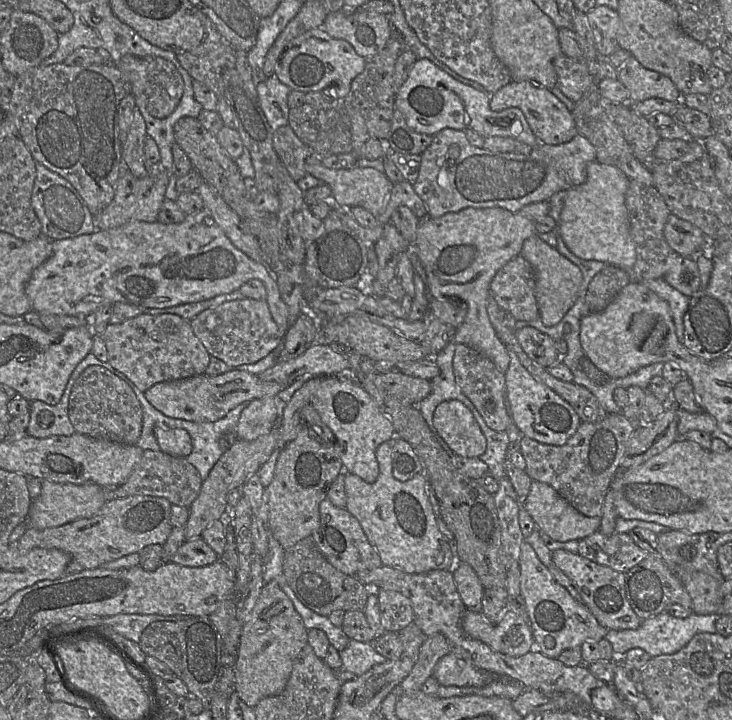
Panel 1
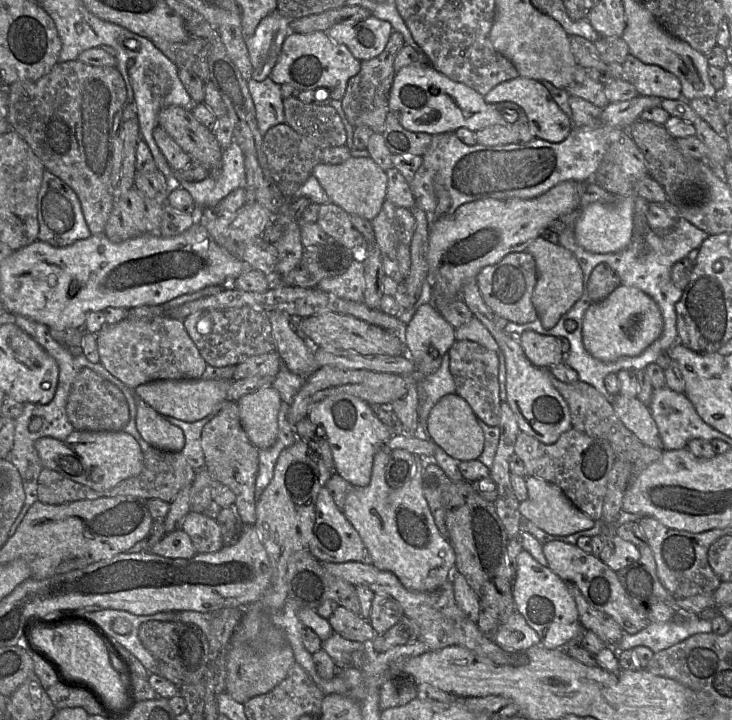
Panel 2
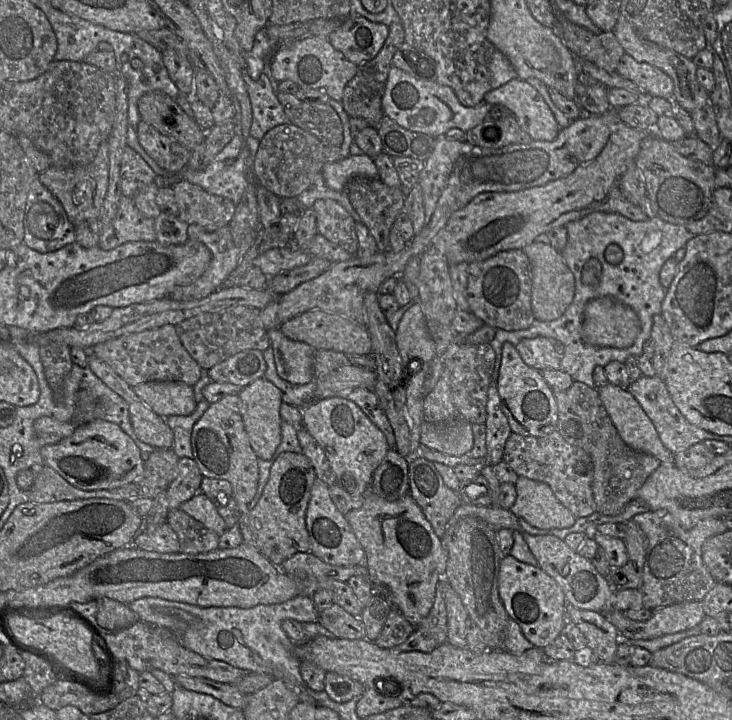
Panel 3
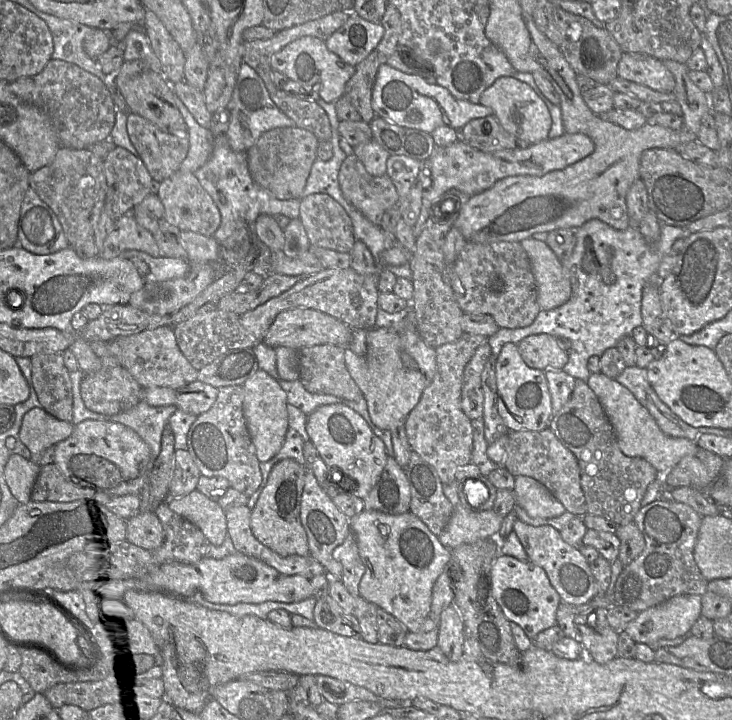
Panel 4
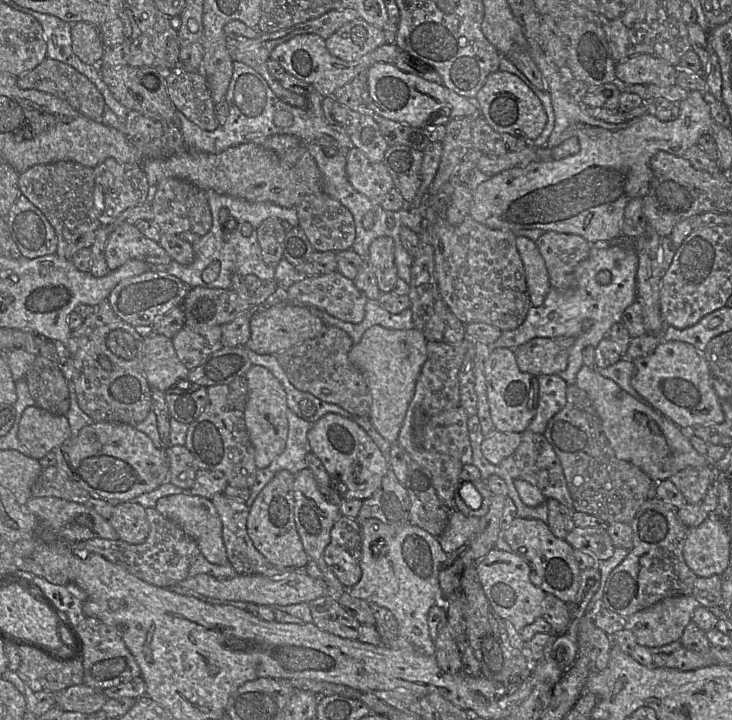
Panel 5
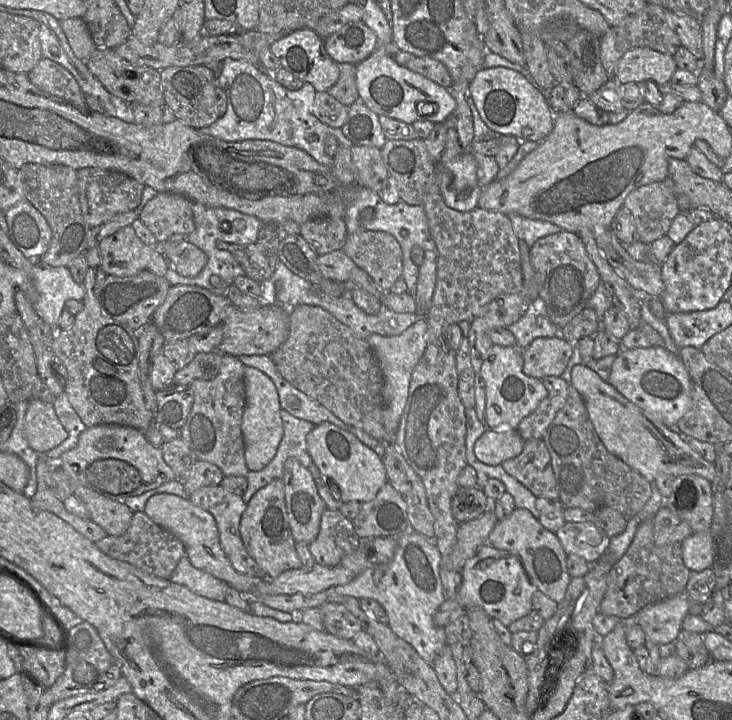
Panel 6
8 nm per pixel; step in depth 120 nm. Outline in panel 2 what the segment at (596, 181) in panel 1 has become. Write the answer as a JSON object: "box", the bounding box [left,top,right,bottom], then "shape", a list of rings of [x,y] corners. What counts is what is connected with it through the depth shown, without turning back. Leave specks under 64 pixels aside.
{"box":[574,194,635,254],"shape":[[[635,194],[619,198],[614,203],[594,202],[583,208],[574,226],[576,243],[595,254],[615,253],[624,250],[632,240]]]}

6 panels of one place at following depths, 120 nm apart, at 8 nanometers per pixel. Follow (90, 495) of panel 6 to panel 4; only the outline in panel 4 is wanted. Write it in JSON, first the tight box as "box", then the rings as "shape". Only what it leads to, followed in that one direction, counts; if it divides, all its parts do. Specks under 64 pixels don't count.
{"box":[126,511,164,550],"shape":[[[139,511],[126,520],[126,542],[147,550],[155,550],[163,544],[164,537],[163,526],[153,511]]]}

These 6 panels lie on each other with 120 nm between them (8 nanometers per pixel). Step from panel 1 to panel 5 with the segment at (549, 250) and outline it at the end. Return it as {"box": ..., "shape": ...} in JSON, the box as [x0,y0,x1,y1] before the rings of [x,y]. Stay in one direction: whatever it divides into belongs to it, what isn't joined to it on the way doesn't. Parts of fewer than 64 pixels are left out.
{"box":[517,237,551,306],"shape":[[[517,237],[517,247],[524,262],[531,303],[540,306],[551,288],[545,260],[535,240]]]}

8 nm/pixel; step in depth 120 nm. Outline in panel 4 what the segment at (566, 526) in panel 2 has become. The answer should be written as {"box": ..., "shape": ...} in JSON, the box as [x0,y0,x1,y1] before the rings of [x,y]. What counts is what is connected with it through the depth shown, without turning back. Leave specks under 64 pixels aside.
{"box":[514,476,566,518],"shape":[[[516,476],[514,494],[516,505],[533,518],[555,518],[566,512],[564,505],[550,490],[532,477]]]}

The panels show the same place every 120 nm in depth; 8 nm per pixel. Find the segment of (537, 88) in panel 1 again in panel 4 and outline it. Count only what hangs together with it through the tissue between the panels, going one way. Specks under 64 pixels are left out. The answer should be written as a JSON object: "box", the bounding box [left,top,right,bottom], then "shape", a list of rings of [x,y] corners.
{"box":[480,76,551,144],"shape":[[[510,76],[500,77],[482,93],[480,103],[490,107],[500,125],[516,138],[529,144],[537,144],[549,138],[551,114],[528,84]]]}

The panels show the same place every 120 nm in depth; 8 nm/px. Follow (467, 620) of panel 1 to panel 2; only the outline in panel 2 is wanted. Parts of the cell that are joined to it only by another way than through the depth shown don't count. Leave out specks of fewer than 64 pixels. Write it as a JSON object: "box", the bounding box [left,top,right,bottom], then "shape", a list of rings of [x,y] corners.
{"box":[493,612,540,653],"shape":[[[518,612],[511,614],[505,623],[499,624],[493,641],[509,653],[523,653],[534,645],[539,645],[540,637]]]}

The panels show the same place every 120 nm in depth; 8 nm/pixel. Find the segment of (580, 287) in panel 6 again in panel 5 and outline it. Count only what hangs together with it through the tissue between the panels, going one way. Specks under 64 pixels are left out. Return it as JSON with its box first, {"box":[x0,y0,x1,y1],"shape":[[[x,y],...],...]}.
{"box":[537,232,591,291],"shape":[[[546,232],[537,240],[546,263],[551,288],[558,291],[575,287],[574,269],[584,260],[591,244],[575,234]]]}

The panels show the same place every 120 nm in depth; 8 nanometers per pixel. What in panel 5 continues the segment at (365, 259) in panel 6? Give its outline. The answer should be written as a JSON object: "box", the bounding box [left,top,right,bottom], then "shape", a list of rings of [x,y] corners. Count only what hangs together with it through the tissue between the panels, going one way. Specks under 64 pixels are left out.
{"box":[366,236,398,293],"shape":[[[389,236],[375,239],[366,260],[373,269],[381,293],[391,292],[398,279],[393,239]]]}

